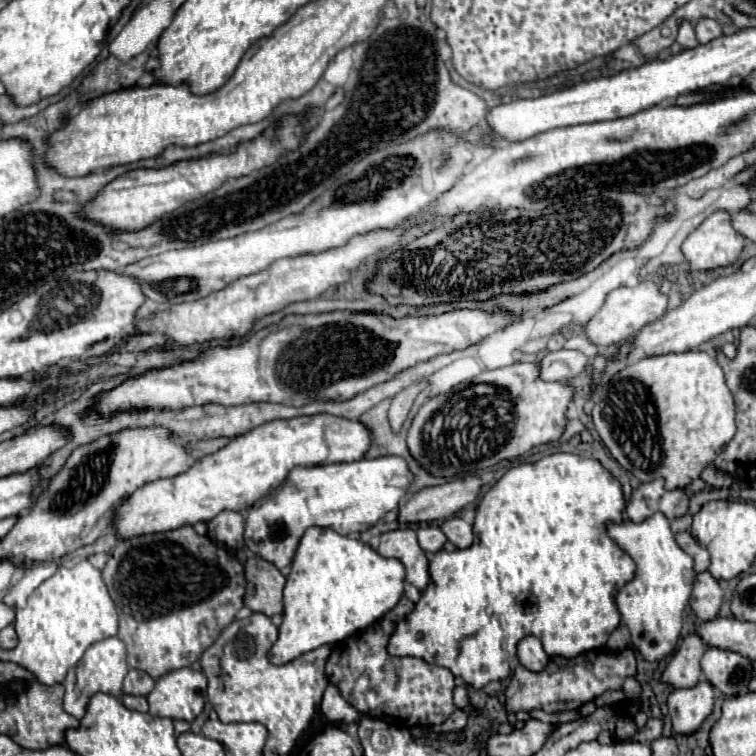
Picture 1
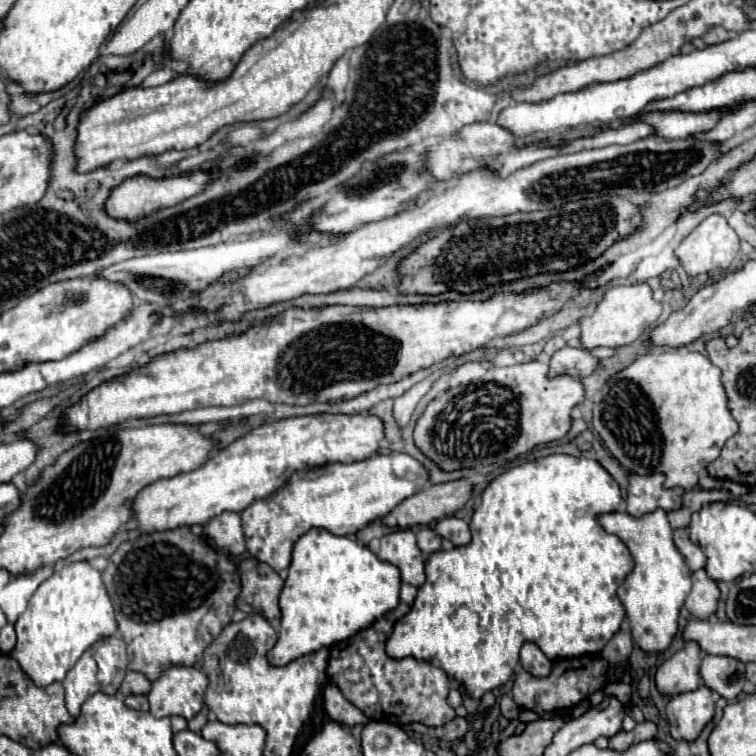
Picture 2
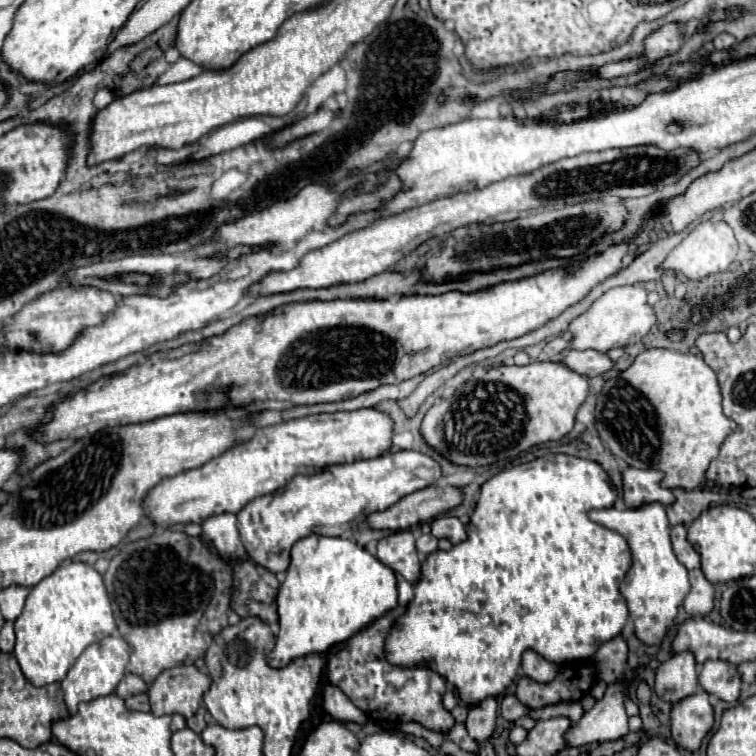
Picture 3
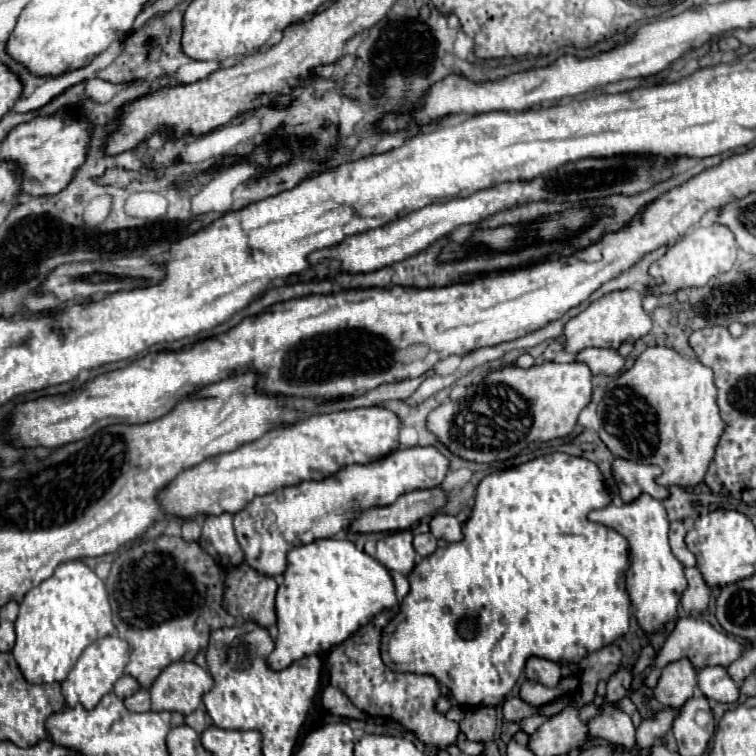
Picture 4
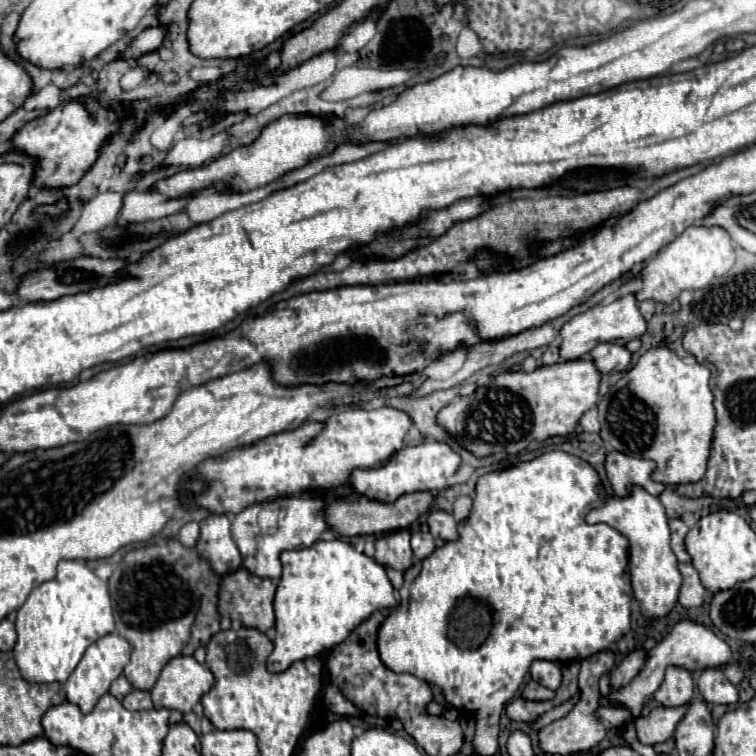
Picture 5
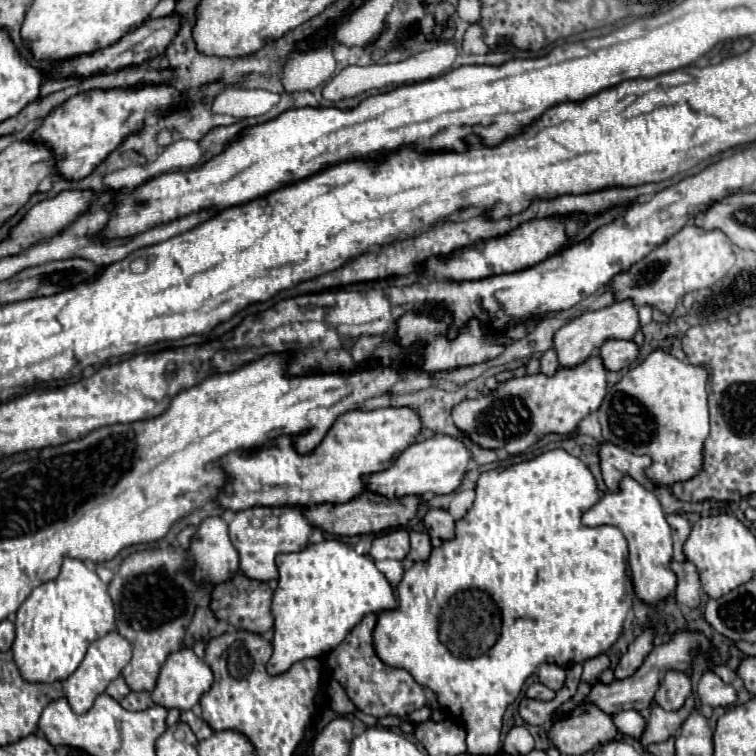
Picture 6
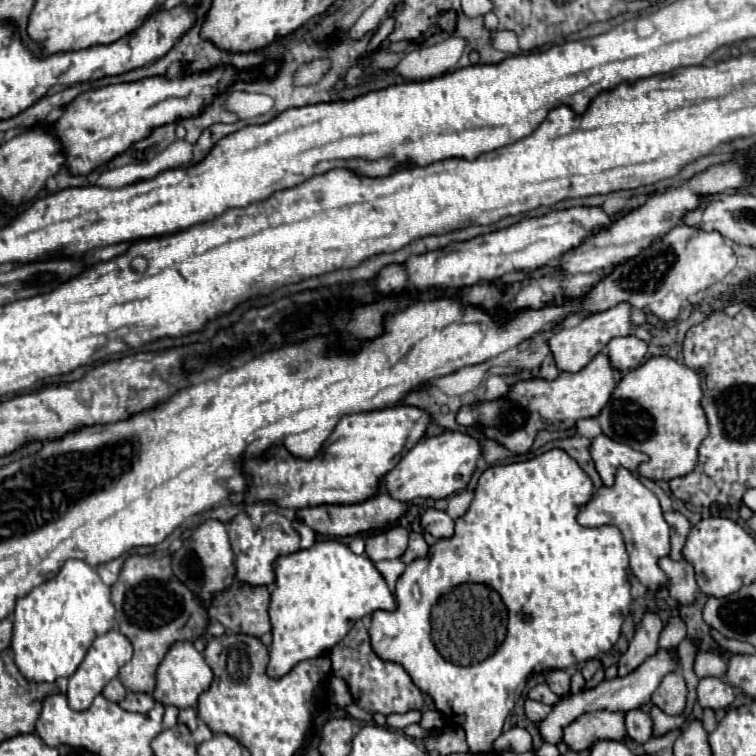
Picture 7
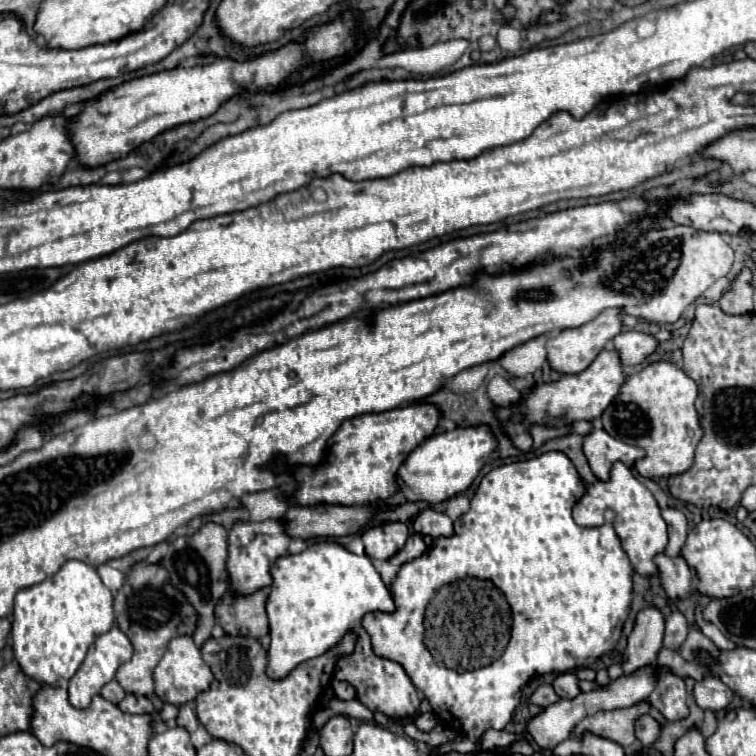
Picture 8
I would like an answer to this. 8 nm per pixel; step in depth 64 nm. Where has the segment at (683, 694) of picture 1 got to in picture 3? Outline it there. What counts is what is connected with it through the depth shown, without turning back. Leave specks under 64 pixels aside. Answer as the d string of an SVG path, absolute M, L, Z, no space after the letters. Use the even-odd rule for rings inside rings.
M706 692L692 694L674 704L670 714L670 730L678 748L684 748L686 752L696 752L712 726L714 712Z

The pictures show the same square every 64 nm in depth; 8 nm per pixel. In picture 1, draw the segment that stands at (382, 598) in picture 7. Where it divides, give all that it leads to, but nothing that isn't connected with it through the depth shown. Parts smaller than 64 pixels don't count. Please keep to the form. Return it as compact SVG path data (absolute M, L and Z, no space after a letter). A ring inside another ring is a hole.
M308 528L298 544L296 556L292 560L292 570L284 586L284 620L280 624L280 636L268 658L272 664L286 664L318 646L334 644L362 632L376 620L380 620L388 610L392 610L404 592L404 566L400 560L384 558L374 552L368 544L340 536L330 528Z

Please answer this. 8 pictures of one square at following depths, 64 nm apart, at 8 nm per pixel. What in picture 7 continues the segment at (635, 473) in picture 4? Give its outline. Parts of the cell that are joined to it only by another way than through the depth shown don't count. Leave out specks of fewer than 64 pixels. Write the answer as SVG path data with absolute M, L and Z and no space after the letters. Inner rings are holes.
M604 434L592 438L590 456L594 460L594 466L604 482L604 486L614 484L614 472L618 466L624 466L630 472L634 472L640 462L648 460L648 456L644 452L636 452L634 448L628 448L626 444L620 444Z

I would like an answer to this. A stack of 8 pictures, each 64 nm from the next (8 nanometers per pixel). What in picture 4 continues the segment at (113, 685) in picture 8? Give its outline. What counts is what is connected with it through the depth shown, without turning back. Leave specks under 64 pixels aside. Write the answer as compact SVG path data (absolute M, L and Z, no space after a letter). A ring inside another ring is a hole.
M122 676L116 684L114 684L114 694L118 698L128 698L132 696L136 690L140 690L140 684L132 678L132 676Z

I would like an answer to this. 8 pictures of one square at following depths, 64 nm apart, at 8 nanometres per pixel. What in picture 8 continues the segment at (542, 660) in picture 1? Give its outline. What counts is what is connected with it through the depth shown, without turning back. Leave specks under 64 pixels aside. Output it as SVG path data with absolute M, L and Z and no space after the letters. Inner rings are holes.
M560 674L556 680L554 680L554 690L560 698L576 698L582 690L578 686L578 678L574 674Z

